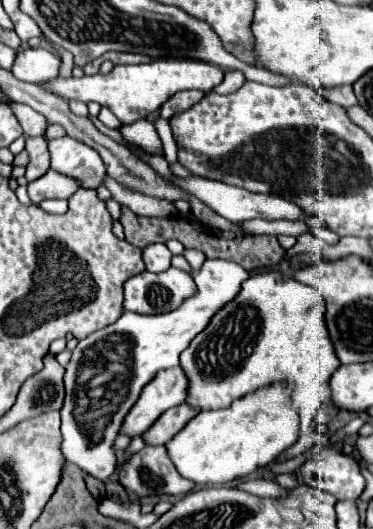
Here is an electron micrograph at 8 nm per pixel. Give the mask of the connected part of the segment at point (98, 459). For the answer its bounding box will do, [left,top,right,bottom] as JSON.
[62,259,250,503]

